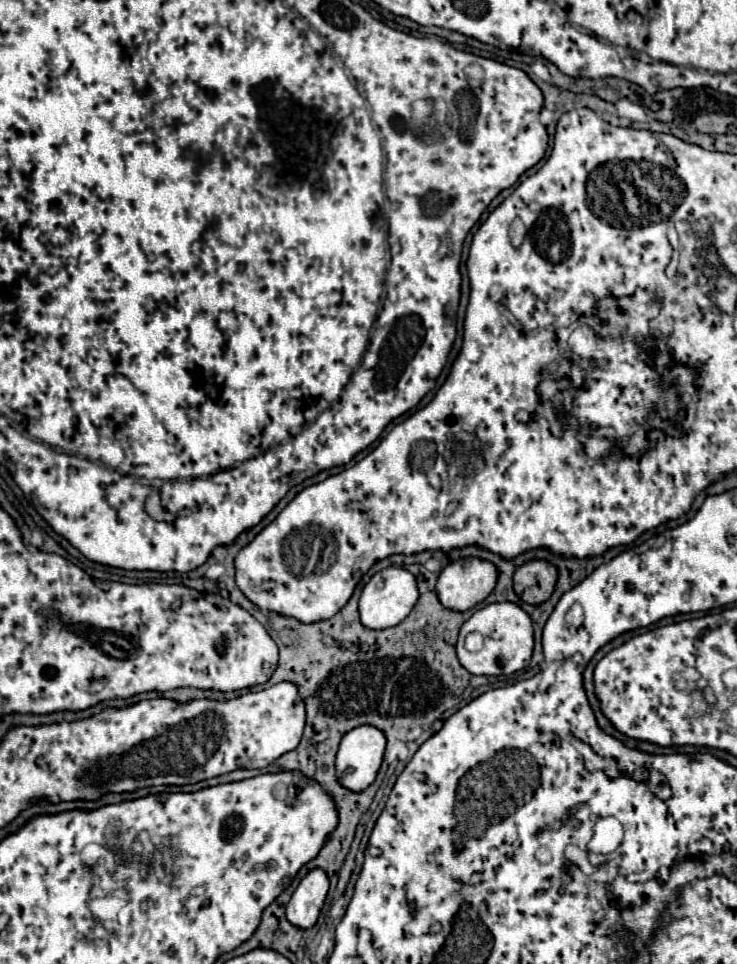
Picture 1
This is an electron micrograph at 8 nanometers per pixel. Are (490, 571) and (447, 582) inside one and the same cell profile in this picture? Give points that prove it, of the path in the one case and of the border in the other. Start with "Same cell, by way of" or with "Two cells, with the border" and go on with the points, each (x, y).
Same cell, by way of (468, 575)

